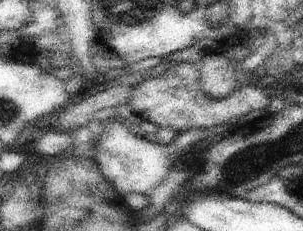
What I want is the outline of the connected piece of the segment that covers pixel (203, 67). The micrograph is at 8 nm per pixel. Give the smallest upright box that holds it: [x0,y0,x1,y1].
[198,52,239,100]

